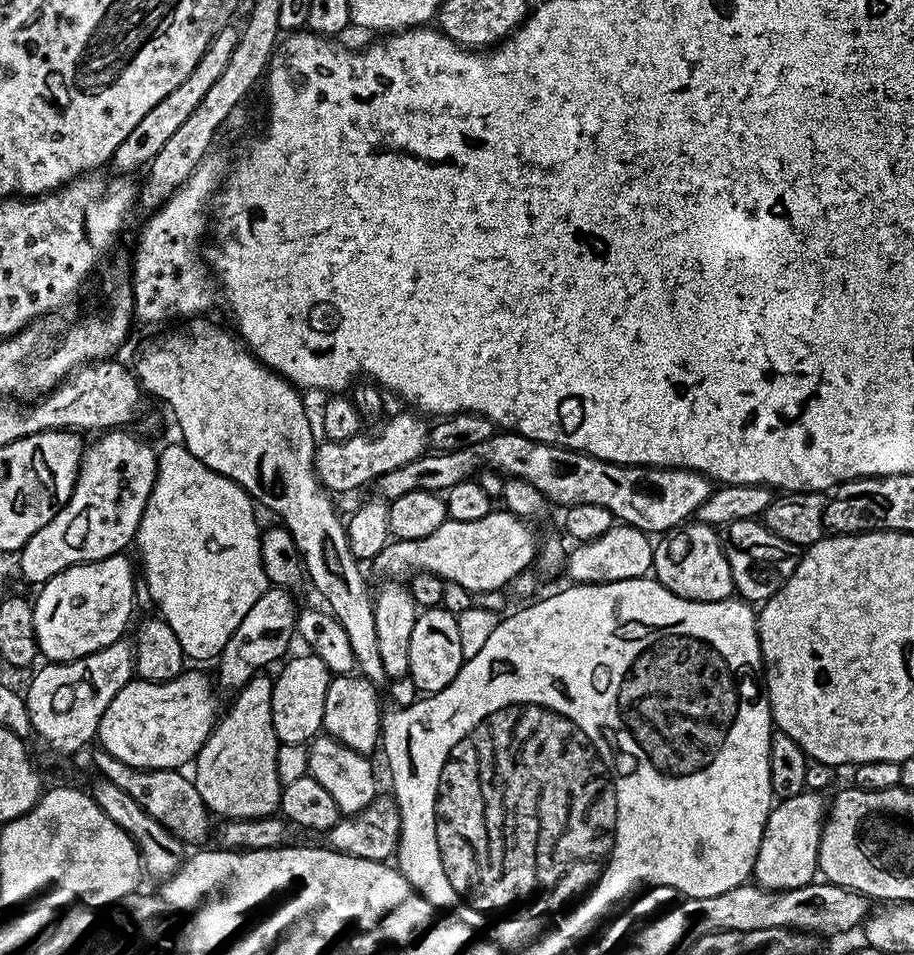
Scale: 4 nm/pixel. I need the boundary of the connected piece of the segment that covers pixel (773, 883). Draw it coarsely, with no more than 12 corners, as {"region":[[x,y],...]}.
{"region":[[805,790],[773,807],[752,867],[760,887],[811,884],[826,815]]}

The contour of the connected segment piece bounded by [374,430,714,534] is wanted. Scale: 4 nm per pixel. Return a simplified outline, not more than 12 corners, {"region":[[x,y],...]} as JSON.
{"region":[[497,431],[375,481],[391,502],[481,469],[561,509],[603,506],[645,534],[683,525],[714,491],[689,468],[615,464]]}

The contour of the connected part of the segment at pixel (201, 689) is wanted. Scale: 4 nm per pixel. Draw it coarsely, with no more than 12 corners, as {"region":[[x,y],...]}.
{"region":[[133,678],[98,744],[135,768],[183,769],[216,727],[214,684]]}

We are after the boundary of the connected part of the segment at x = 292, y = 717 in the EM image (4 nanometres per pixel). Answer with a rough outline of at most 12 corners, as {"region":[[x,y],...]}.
{"region":[[296,656],[272,681],[280,744],[321,735],[326,662]]}

